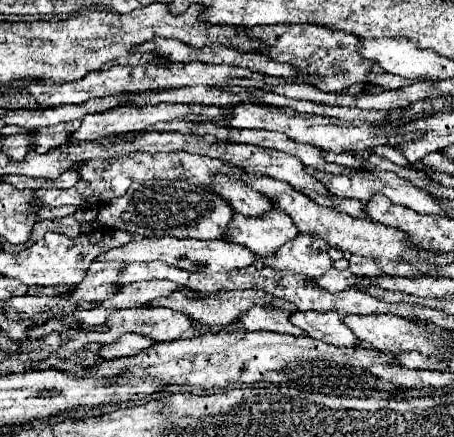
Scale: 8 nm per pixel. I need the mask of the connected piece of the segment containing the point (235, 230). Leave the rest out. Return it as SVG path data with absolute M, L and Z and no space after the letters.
M273 210L269 216L257 220L237 216L237 220L229 224L229 242L243 244L259 256L275 256L285 242L297 236L297 226L281 210Z

